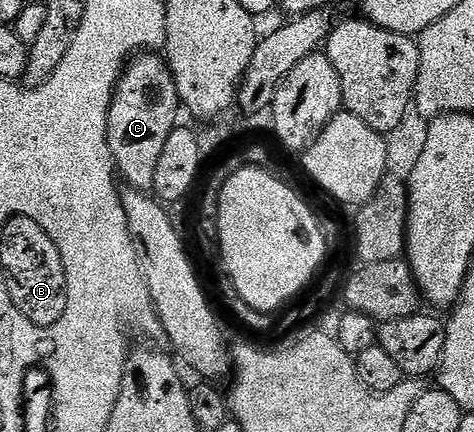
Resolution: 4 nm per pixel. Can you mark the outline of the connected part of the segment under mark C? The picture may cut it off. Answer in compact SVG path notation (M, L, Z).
M143 52L126 63L114 92L107 121L107 143L118 177L128 187L144 192L155 185L157 164L169 136L180 121L181 103L171 68L158 53Z

